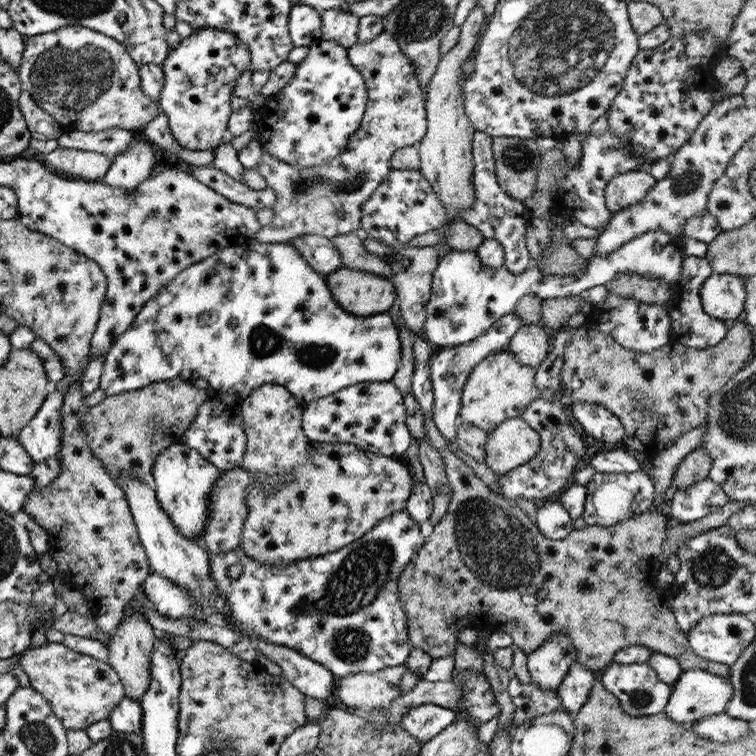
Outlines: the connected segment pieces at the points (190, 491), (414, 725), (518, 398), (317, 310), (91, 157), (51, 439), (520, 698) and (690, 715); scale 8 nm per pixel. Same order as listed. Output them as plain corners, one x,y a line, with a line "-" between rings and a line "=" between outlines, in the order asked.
178,443
168,446
156,458
151,472
150,482
154,494
167,516
172,519
174,526
192,542
200,539
200,535
204,536
206,517
211,507
209,500
216,482
222,476
222,471
205,460
196,450
184,443
=
426,703
410,707
401,718
401,726
423,744
442,732
455,718
453,710
=
503,349
484,357
471,370
465,382
458,423
472,424
484,432
492,432
500,422
510,418
523,418
525,408
536,397
555,401
553,392
535,386
536,368
522,364
509,350
=
244,242
240,245
223,248
212,256
191,264
186,270
176,275
166,286
163,286
158,294
144,303
134,322
117,336
105,356
103,371
99,382
99,388
104,390
107,396
114,396
132,389
144,388
152,383
160,381
193,382
202,378
209,382
210,393
225,398
226,404
238,405
256,388
263,384
281,385
292,393
292,396
302,404
324,398
338,392
342,388
353,384
372,381
392,381
392,377
398,370
402,358
399,328
392,321
388,312
377,315
356,316
347,313
333,298
329,286
325,282
325,275
317,272
309,266
309,262
288,242
270,244
269,242
=
58,147
44,154
44,163
69,178
96,181
111,168
111,159
99,152
86,152
77,148
=
48,390
39,412
16,436
22,449
34,462
48,460
60,454
62,448
62,405
64,395
=
510,679
508,692
515,704
514,725
562,708
556,691
544,690
534,680
525,685
=
704,669
684,670
671,690
670,700
664,711
668,718
688,727
709,716
725,712
733,692
732,681
728,677
716,675

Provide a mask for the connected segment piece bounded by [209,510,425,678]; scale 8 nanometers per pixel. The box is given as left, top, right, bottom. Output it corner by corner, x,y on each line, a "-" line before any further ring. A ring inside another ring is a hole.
401,510
380,521
348,548
337,552
290,564
266,565
246,556
239,547
222,556
209,554
209,574
217,594
227,600
227,622
233,624
235,630
251,630
267,642
287,646
325,666
336,678
342,678
405,664
412,646
407,616
399,599
398,581
404,567
422,549
424,541
420,524
414,522
406,510
-
232,565
242,568
238,578
229,577

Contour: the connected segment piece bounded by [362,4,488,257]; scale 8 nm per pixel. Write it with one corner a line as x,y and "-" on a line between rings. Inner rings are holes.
478,6
470,11
468,18
460,25
461,31
458,42
454,48
451,48
446,54
443,54
438,61
436,76
432,76
430,84
427,87
427,101
425,109
427,112
427,133
416,146
420,157
420,170
428,179
433,191
440,197
443,207
449,212
446,223
440,228
430,232
418,235
398,246
390,248
376,238
366,238
363,240
364,249
381,257
401,249
412,247
428,246
433,247
436,244
445,244
445,230
452,224
458,224
462,221
462,214
473,207
475,194
473,189
473,156
472,156
472,136
476,132
474,126
468,118
465,109
465,90
462,86
462,64
468,62
473,56
474,46
478,44
478,38
483,31
482,26
488,16
483,12
483,8

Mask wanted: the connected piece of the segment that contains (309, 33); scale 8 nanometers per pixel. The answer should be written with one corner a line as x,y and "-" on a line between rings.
299,3
289,14
288,30
293,46
310,47
322,38
321,14
310,6

